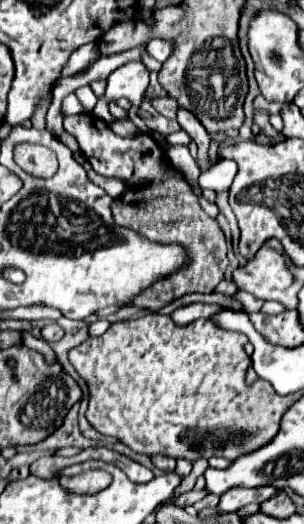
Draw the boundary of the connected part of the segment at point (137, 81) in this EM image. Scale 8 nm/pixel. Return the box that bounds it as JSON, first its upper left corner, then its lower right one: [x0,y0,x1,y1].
[94,62,148,122]

